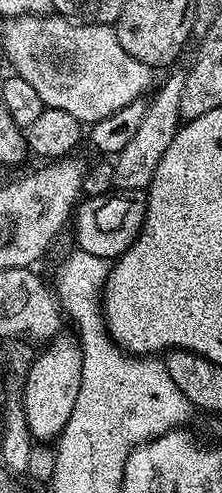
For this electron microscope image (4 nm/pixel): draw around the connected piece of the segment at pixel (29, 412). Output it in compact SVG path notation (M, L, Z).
M62 332L43 350L46 351L31 361L30 370L26 373L26 386L22 389L22 411L31 438L54 440L62 433L64 424L68 424L68 416L72 416L72 408L76 404L76 395L80 393L82 347L71 335L69 338L66 332Z

